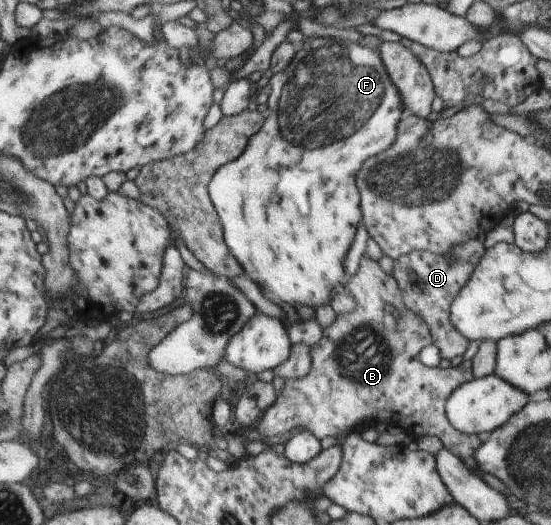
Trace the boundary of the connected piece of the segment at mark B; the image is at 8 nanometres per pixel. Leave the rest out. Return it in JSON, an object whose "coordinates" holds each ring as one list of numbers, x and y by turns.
{"coordinates":[[367,255,361,257,361,263,357,273,352,277,352,281,348,282,347,292,358,302,358,309,351,312,345,313,345,315,336,315,335,321,323,330,323,336,313,347,309,349,309,355,311,355,311,370,307,373,306,377,299,379,287,379,285,380,285,385,283,385,283,390,281,394,277,397,277,402,272,403,271,406,265,411,265,415,261,417,257,431,263,435,263,437,275,437,277,435,282,435,290,433,292,430,297,427,304,427,305,430,311,432,317,439,322,440,327,436,337,438,337,435,347,435,347,431,353,431,353,427,359,429,359,423,363,423,365,426,370,425,377,421,386,422,389,426,399,427,411,436,414,440,417,440,417,437,421,435,431,435,441,439,441,443,447,450,451,450,455,456,461,458,461,460,472,469,478,470,477,464,475,463,475,453,478,452,479,447,481,447,481,439,477,435,469,435,465,433,460,433,457,429,454,429,454,426,451,425,449,419,446,417,446,405,450,400,450,397,462,387,463,384,466,384,469,381,474,380,474,373,472,370,472,361,464,361,458,367,450,367,448,369,441,369,441,367,427,367,419,361,419,321,413,313,407,313,405,309,405,300,402,291,394,277,392,275,386,275,381,270,379,263]]}

